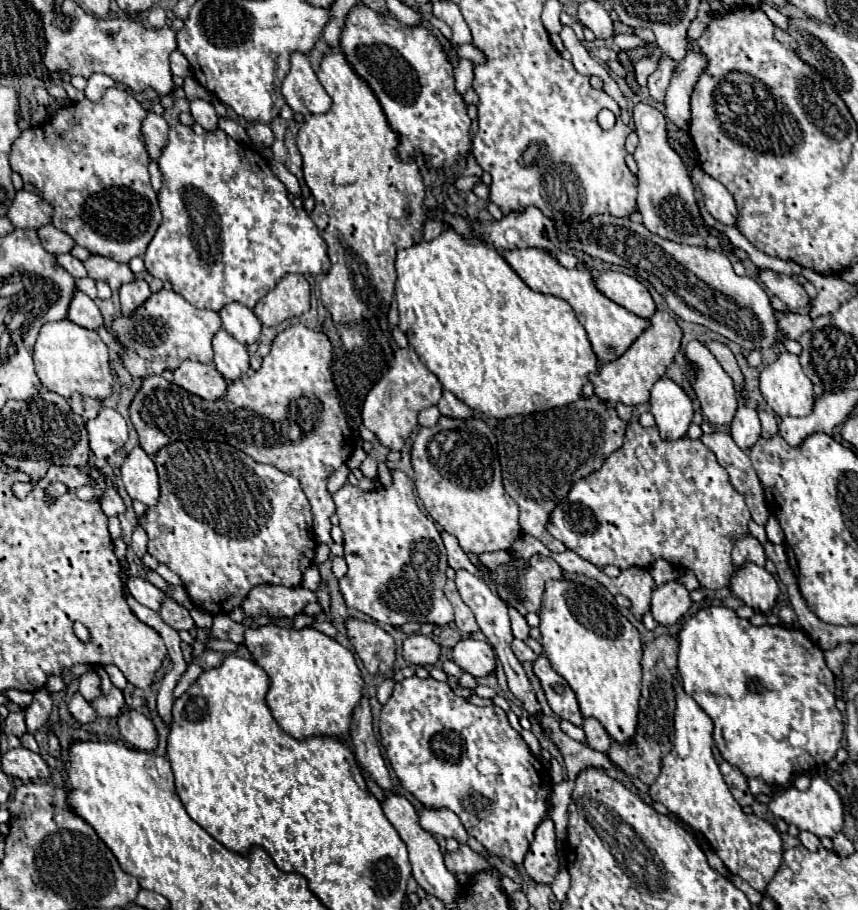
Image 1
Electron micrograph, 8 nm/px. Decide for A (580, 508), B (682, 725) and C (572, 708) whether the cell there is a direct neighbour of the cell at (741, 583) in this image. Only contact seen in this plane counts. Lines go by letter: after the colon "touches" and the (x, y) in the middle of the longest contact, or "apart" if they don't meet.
A: touches (730, 578)
B: apart
C: apart

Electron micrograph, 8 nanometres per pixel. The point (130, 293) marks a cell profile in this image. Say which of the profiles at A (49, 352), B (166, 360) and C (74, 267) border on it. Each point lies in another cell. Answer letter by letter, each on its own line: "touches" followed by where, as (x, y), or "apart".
A: apart
B: touches (137, 307)
C: apart

